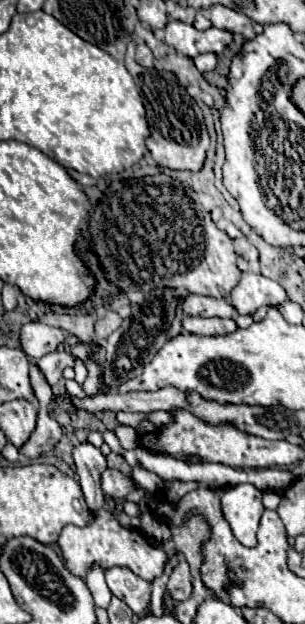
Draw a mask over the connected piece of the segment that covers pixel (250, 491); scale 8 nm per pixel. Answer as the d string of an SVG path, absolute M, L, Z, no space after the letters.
M239 484L233 488L227 488L221 492L223 496L223 516L229 522L233 536L243 546L255 546L257 544L257 528L263 514L261 504L261 490L253 484Z

